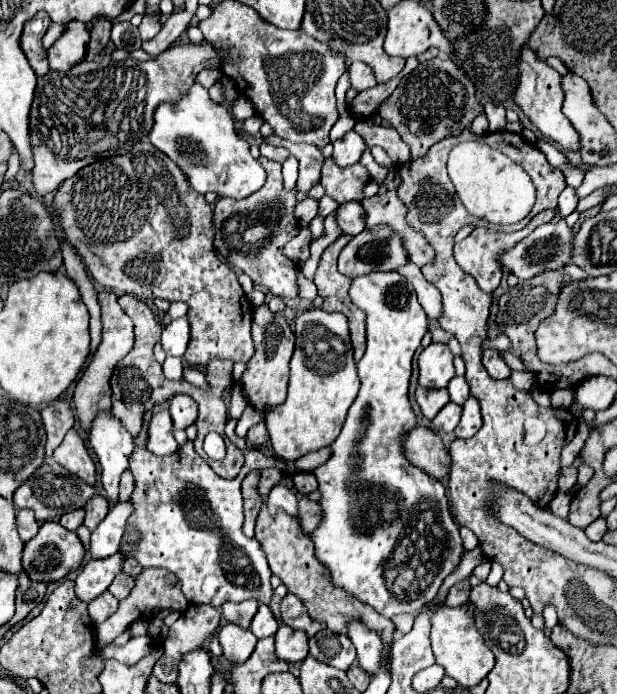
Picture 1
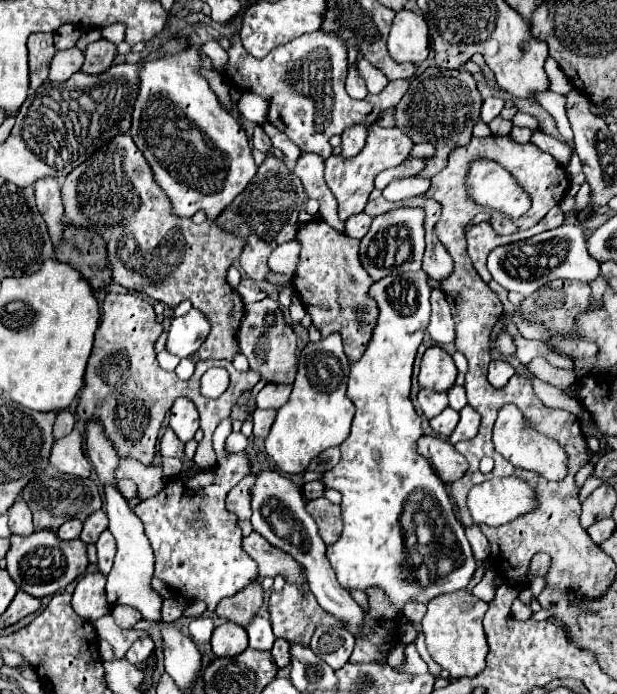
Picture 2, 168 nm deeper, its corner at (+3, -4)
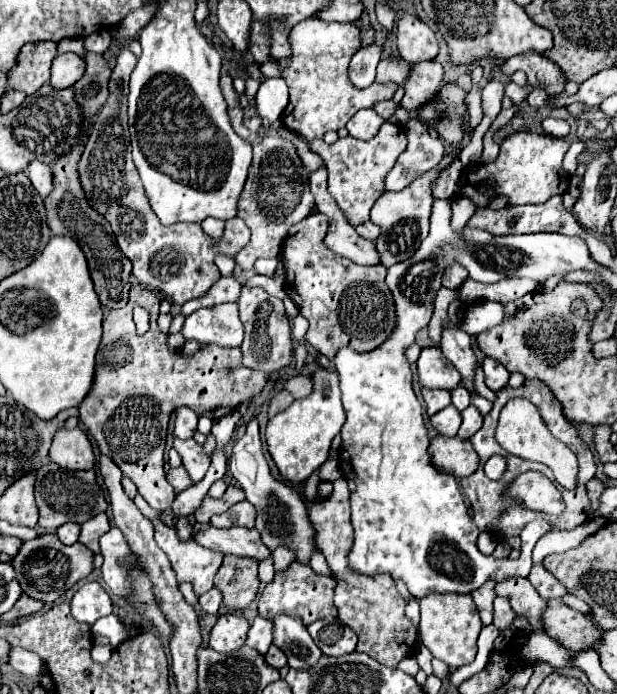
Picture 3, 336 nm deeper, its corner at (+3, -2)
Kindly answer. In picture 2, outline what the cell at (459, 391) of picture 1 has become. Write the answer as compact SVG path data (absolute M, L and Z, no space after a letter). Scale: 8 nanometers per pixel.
M453 385L449 389L449 407L455 411L461 411L467 405L467 397L465 397L465 389L461 385Z

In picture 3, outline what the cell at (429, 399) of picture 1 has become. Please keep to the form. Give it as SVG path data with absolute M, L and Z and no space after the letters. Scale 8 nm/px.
M423 389L423 401L427 407L427 415L435 415L437 411L445 409L447 405L451 405L451 395L445 389Z

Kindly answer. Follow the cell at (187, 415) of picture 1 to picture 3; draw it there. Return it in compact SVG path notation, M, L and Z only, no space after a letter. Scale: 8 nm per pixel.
M179 407L175 415L175 435L179 439L191 439L197 431L197 413L187 407Z

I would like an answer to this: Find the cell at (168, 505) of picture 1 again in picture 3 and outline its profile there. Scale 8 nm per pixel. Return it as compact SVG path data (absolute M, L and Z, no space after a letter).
M137 495L133 501L135 501L135 505L139 507L139 511L141 511L145 517L149 517L149 519L153 521L153 525L155 525L155 541L157 541L157 545L165 551L165 555L169 557L171 567L173 567L173 571L177 573L177 581L189 581L189 583L195 587L195 593L197 593L197 595L207 593L207 591L213 587L213 577L215 577L217 569L221 567L223 553L205 549L205 547L197 545L193 539L189 539L187 543L181 543L181 541L177 539L175 529L165 527L165 525L159 521L159 511L155 511L153 507L149 507L149 503L147 503L141 495Z

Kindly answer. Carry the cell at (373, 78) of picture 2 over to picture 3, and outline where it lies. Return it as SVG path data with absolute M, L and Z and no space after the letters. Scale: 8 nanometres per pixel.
M381 59L377 67L377 81L393 81L397 85L403 85L411 73L411 65L407 61L391 61L391 59Z

